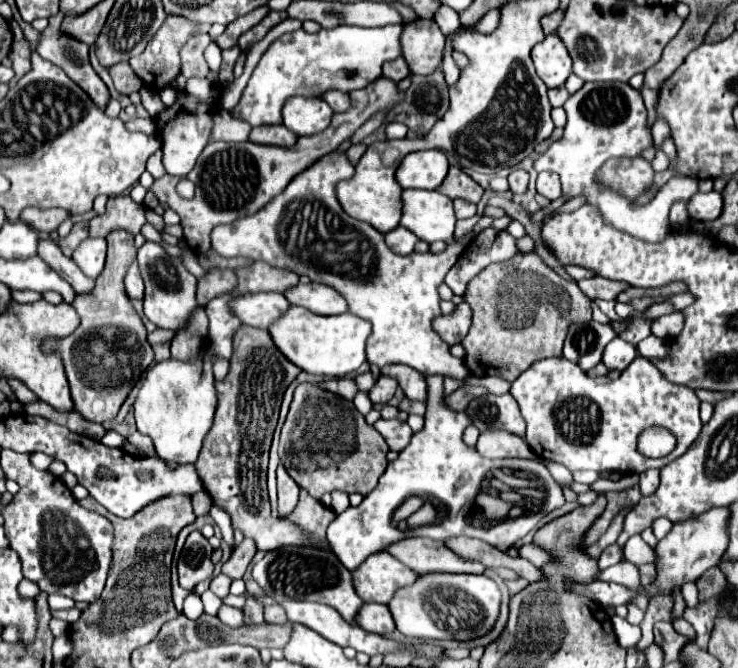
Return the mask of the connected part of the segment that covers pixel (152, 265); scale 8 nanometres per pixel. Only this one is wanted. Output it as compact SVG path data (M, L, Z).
M145 242L137 252L139 272L145 282L145 316L157 326L171 332L185 330L193 310L199 306L195 300L197 278L187 272L179 258L171 258L161 244Z

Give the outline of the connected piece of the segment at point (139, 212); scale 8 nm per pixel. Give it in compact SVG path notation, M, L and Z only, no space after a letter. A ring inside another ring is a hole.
M115 196L107 202L107 210L103 216L95 216L89 222L89 236L107 236L113 228L125 228L131 234L137 234L141 230L141 226L145 224L145 206L135 203L131 200L131 196Z

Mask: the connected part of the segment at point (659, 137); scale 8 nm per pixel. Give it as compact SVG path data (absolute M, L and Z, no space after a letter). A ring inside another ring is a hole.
M657 118L657 122L653 124L651 132L653 132L653 142L655 142L657 146L661 146L661 142L669 136L669 126L665 124L663 118Z

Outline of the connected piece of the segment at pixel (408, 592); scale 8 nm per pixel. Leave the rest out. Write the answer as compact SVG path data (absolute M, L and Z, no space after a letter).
M431 572L431 574L419 574L411 586L399 588L387 606L393 614L395 628L407 638L473 640L485 636L493 628L499 614L499 604L501 604L501 592L497 584L485 574L475 576L475 574Z

